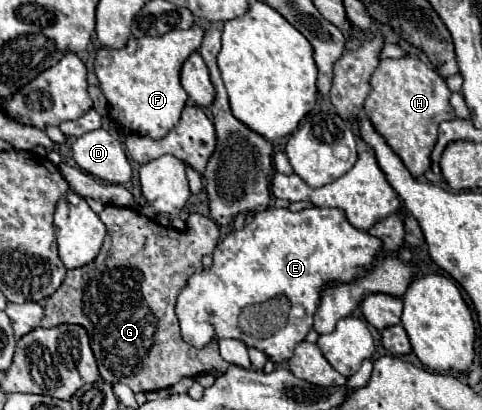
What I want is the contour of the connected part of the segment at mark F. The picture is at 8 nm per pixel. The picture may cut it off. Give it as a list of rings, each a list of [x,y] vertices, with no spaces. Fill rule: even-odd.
[[[193,24],[191,30],[171,30],[157,38],[129,38],[129,44],[121,50],[101,48],[95,56],[95,74],[107,100],[109,118],[131,134],[151,136],[153,140],[167,136],[177,126],[187,102],[187,92],[179,84],[181,66],[199,50],[203,34],[205,30]]]

